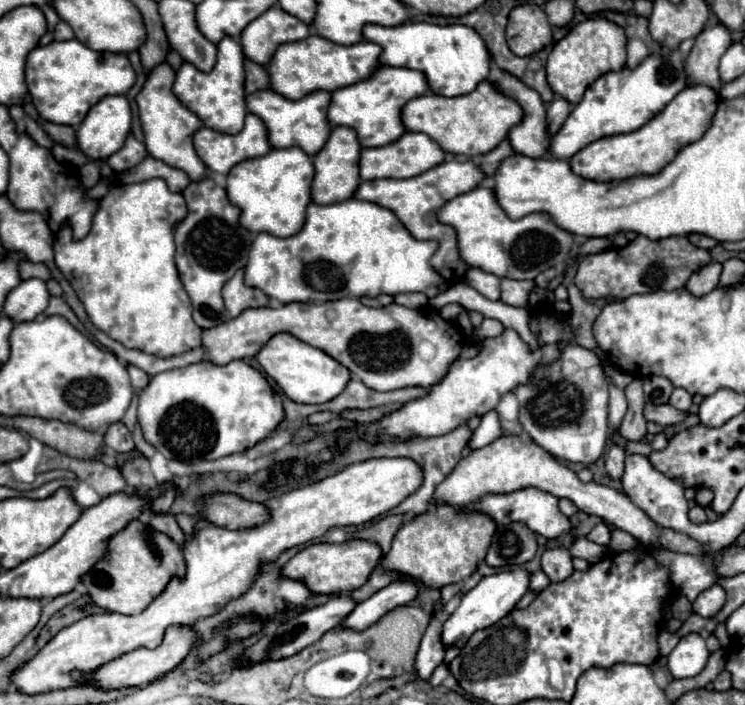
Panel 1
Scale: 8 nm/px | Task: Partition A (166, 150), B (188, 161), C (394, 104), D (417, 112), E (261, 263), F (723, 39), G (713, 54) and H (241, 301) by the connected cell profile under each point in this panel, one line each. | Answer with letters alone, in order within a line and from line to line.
A B
C
D
E
F G
H

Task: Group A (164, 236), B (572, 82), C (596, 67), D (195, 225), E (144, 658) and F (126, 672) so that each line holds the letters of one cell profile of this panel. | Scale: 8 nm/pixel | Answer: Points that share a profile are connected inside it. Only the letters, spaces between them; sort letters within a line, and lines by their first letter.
A
B C
D
E F

